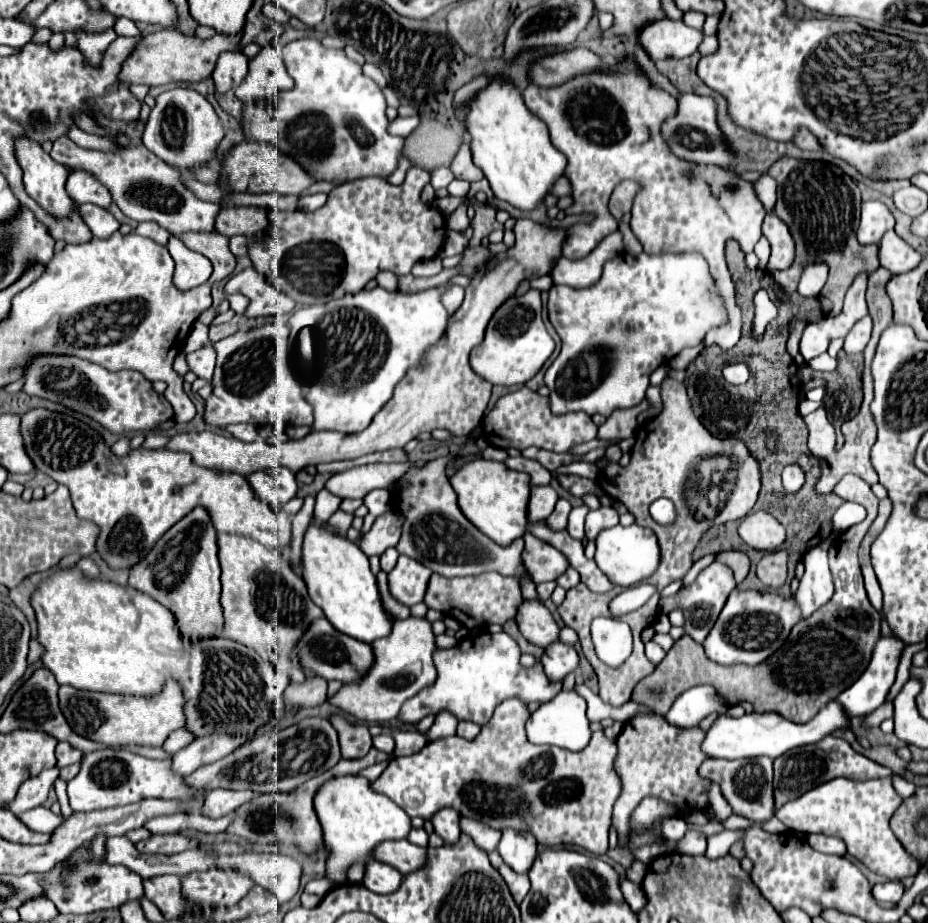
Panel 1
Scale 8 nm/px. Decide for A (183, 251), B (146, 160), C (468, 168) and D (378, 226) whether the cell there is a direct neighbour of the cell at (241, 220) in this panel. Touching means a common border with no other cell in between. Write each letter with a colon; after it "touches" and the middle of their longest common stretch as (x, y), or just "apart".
A: apart
B: touches (215, 219)
C: apart
D: touches (269, 223)

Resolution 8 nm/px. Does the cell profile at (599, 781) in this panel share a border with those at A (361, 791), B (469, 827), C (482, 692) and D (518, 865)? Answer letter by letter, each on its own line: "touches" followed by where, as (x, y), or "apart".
A: touches (391, 801)
B: touches (481, 823)
C: touches (501, 702)
D: touches (523, 832)

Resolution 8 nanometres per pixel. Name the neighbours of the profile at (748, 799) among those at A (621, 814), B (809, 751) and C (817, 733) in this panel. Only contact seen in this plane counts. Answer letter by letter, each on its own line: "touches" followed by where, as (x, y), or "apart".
A: touches (702, 774)
B: touches (772, 786)
C: touches (743, 757)

